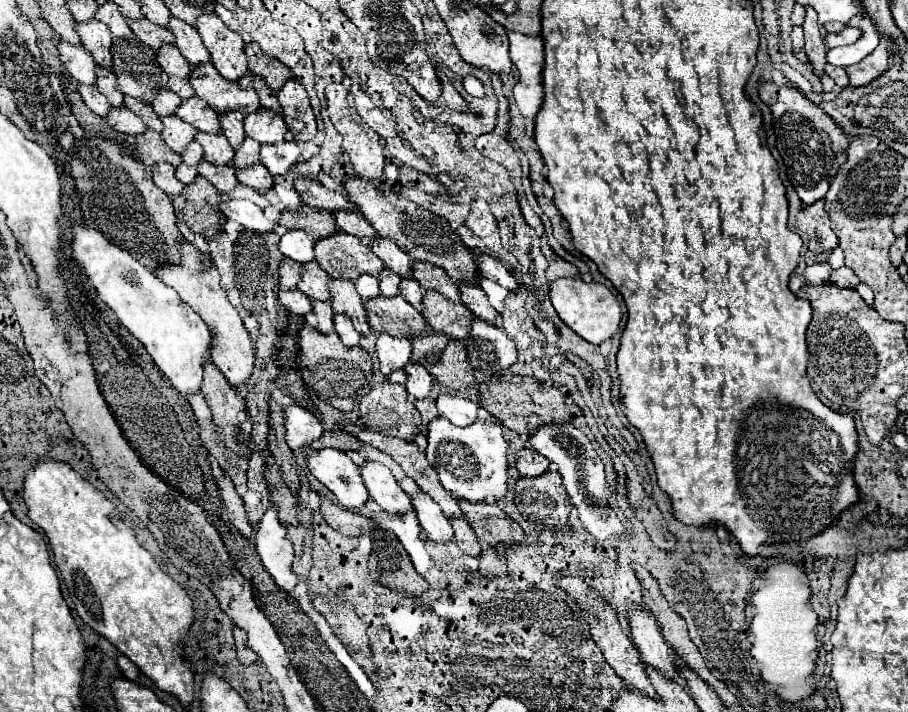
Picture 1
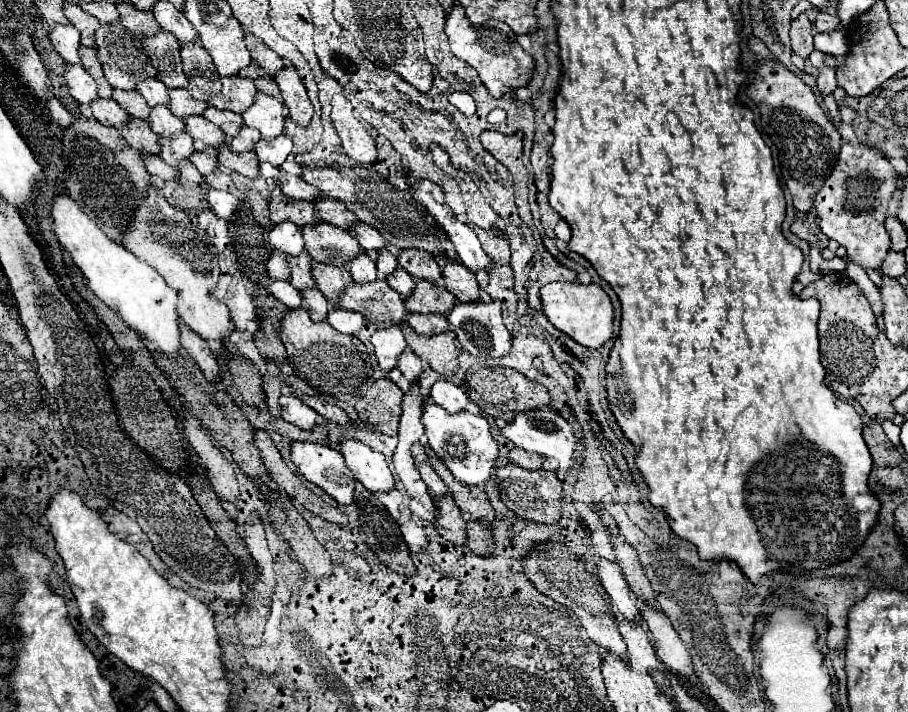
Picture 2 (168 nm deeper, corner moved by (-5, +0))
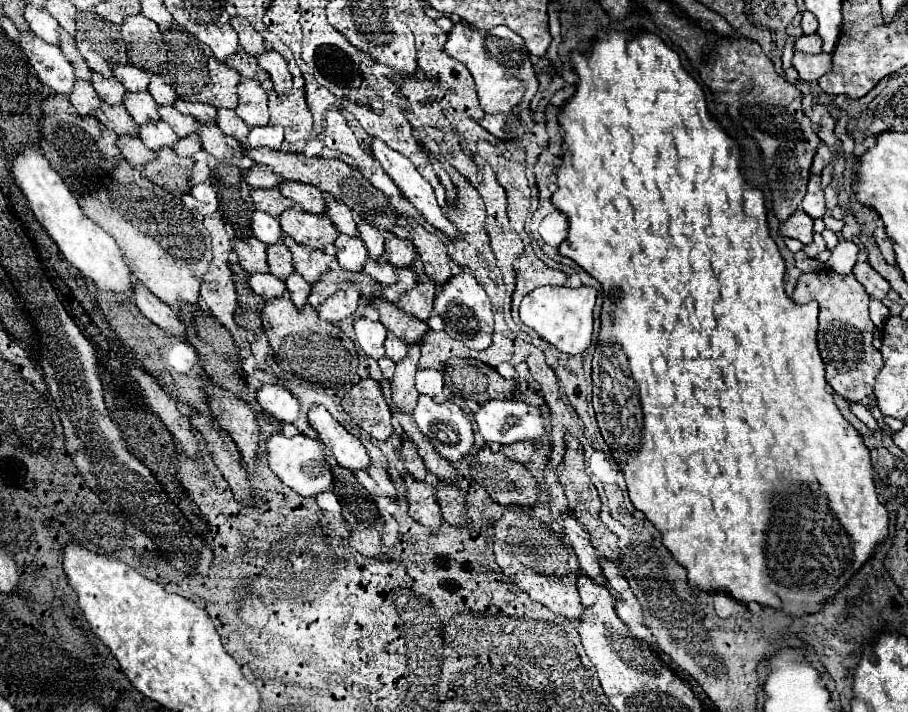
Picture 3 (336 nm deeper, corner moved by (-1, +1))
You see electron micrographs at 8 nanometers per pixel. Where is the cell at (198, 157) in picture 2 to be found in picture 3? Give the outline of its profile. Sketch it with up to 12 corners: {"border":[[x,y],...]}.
{"border":[[196,133],[180,137],[172,147],[180,157],[192,157],[202,149]]}

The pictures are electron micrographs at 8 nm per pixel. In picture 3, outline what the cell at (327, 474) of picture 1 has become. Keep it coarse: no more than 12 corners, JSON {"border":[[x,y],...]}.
{"border":[[266,439],[268,465],[304,497],[332,489],[318,439]]}

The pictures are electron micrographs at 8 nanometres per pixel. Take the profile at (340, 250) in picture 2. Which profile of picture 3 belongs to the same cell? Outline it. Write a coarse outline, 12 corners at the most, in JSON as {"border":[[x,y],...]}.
{"border":[[300,207],[282,213],[296,243],[324,249],[338,237],[326,215]]}

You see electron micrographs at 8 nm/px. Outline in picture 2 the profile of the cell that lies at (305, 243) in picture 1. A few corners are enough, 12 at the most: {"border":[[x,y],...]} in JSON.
{"border":[[292,222],[276,224],[270,244],[280,252],[304,252],[302,230]]}

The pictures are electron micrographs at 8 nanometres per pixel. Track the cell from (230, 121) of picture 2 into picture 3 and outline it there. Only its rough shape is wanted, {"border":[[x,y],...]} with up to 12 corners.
{"border":[[178,99],[174,107],[196,121],[216,123],[216,107]]}

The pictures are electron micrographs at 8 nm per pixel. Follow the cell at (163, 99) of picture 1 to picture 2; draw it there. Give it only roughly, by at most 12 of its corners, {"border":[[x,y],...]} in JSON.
{"border":[[144,80],[138,92],[154,108],[170,104],[170,90],[160,80]]}

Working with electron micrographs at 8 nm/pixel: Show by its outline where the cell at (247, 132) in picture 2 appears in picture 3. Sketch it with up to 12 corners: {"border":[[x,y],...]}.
{"border":[[218,109],[216,125],[244,141],[246,123],[230,109]]}

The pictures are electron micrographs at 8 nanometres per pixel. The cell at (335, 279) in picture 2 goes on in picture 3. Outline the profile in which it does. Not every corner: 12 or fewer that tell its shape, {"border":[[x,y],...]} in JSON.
{"border":[[288,235],[292,265],[308,283],[316,283],[334,265],[334,255],[306,249]]}

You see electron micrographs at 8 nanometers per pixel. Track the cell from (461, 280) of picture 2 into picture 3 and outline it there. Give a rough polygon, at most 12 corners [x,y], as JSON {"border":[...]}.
{"border":[[406,219],[424,273],[434,283],[450,279],[450,255],[440,237]]}

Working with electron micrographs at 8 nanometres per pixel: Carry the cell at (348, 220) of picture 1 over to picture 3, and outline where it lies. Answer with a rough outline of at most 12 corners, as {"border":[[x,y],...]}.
{"border":[[282,181],[278,189],[308,213],[324,213],[322,191]]}

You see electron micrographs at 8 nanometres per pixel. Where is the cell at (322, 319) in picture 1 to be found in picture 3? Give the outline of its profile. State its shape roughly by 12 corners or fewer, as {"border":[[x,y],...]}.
{"border":[[298,273],[286,277],[286,291],[298,309],[306,305],[310,285]]}

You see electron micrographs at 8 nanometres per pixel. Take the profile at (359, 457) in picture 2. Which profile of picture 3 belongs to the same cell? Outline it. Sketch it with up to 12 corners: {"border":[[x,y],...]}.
{"border":[[322,405],[308,423],[338,465],[366,469],[370,457]]}

